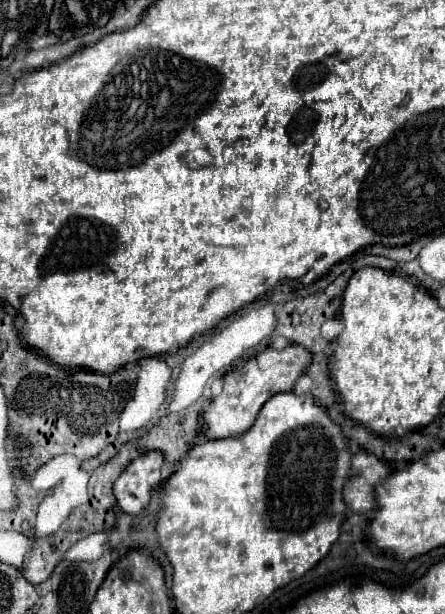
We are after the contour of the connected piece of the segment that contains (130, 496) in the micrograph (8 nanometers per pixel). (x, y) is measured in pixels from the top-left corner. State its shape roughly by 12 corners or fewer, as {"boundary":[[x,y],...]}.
{"boundary":[[136,457],[112,485],[116,507],[140,515],[164,457]]}

